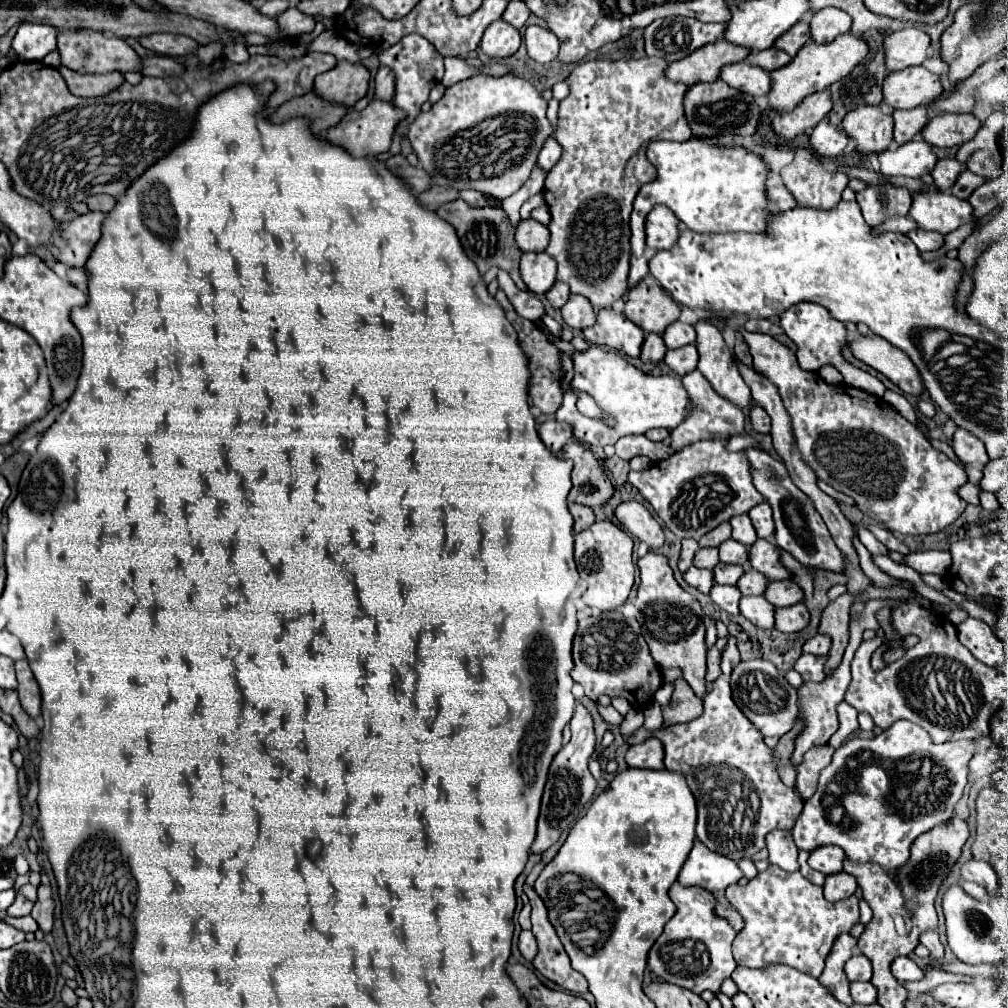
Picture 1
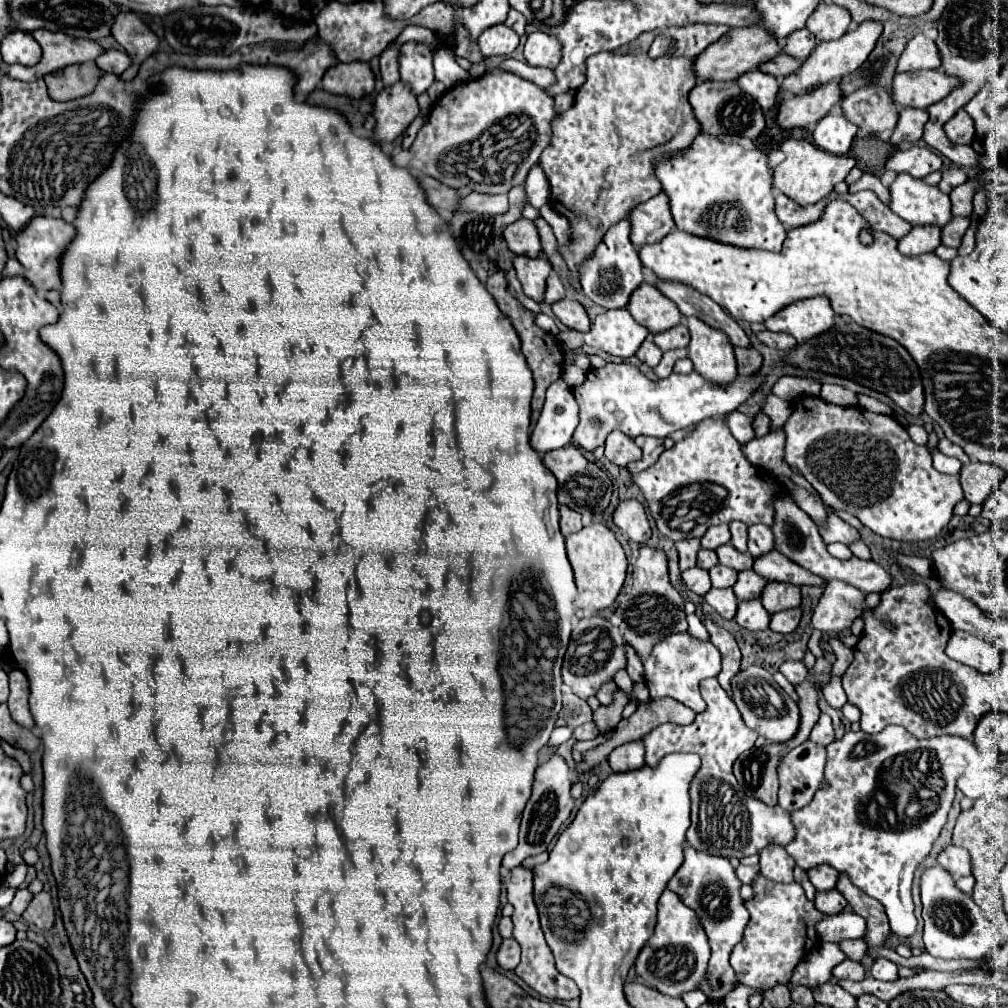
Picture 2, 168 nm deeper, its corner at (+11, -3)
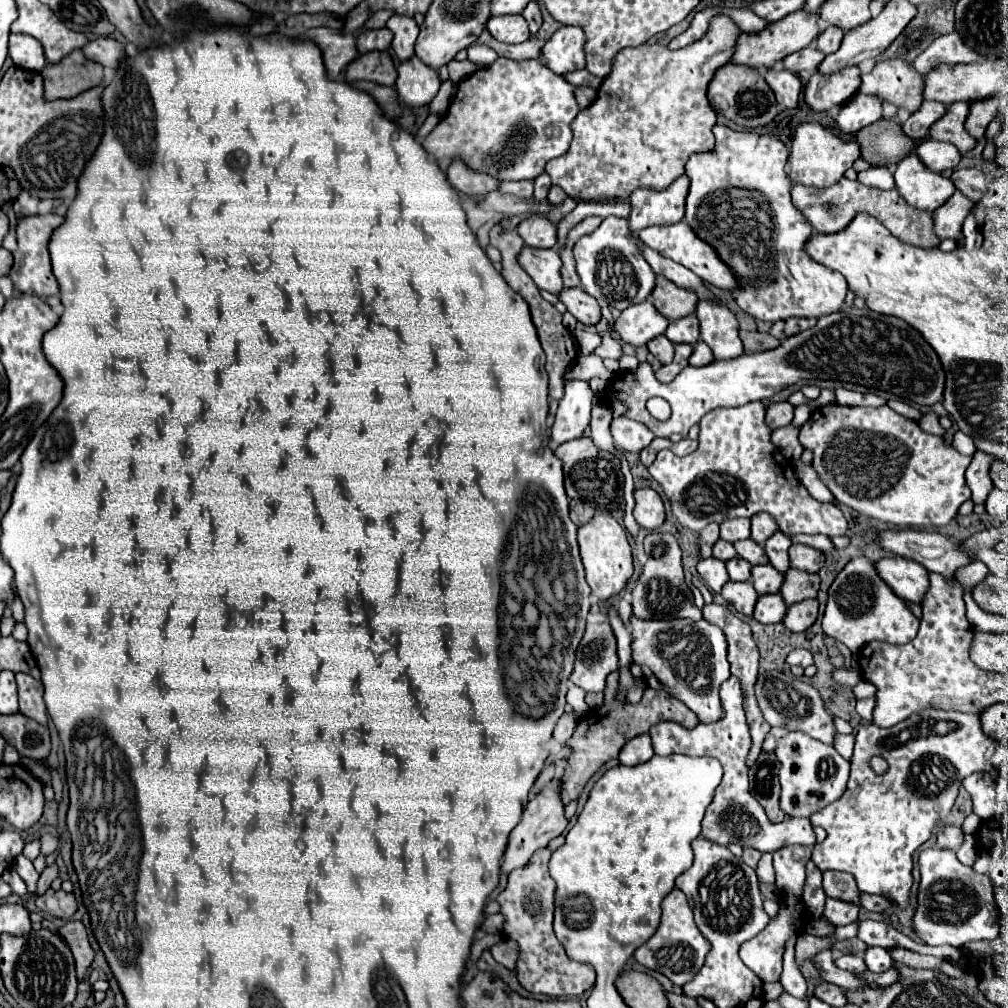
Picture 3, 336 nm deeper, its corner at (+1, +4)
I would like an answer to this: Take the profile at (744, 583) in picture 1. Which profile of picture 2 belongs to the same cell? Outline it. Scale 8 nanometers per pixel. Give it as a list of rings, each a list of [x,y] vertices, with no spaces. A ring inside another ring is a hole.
[[[744,570],[744,572],[738,572],[738,582],[732,588],[738,600],[754,600],[754,598],[760,598],[764,586],[766,586],[766,580],[762,576],[758,576],[754,570]]]

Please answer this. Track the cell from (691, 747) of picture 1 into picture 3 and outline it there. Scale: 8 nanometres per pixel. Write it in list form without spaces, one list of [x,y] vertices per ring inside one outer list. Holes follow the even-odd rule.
[[[730,675],[720,685],[720,699],[724,707],[724,717],[712,723],[700,723],[694,729],[686,729],[680,723],[664,721],[660,725],[654,725],[650,729],[652,745],[656,755],[672,755],[672,753],[684,753],[684,755],[712,755],[718,759],[724,767],[724,777],[716,789],[716,797],[706,809],[706,815],[702,819],[702,837],[708,841],[714,841],[718,845],[730,845],[738,843],[742,847],[754,847],[762,853],[776,851],[784,845],[800,843],[800,845],[814,845],[816,835],[812,831],[810,819],[804,817],[788,817],[780,823],[772,823],[764,811],[764,807],[752,797],[748,789],[748,765],[746,757],[752,747],[750,727],[746,723],[746,713],[742,709],[742,689],[738,677]]]

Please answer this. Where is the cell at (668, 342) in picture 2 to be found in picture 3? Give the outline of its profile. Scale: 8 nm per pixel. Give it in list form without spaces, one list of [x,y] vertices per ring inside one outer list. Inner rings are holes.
[[[686,315],[682,319],[670,321],[666,333],[664,333],[672,343],[698,343],[698,319],[696,315]]]

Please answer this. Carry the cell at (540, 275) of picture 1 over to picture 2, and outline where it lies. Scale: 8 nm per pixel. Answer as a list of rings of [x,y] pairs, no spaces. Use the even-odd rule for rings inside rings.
[[[516,256],[514,268],[516,268],[516,276],[524,288],[524,294],[536,302],[542,302],[544,292],[546,292],[546,278],[552,272],[550,262],[544,258]]]

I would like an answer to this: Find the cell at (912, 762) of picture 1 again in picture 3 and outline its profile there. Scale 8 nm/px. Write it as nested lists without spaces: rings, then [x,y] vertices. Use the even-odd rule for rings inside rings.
[[[926,709],[924,713],[928,715],[908,717],[906,721],[888,729],[876,727],[874,723],[862,725],[856,733],[856,745],[850,759],[852,773],[844,795],[810,817],[812,825],[820,825],[828,833],[826,839],[822,843],[816,843],[812,849],[812,861],[818,865],[818,869],[846,871],[856,877],[860,891],[888,895],[888,899],[896,903],[900,909],[906,909],[910,905],[910,889],[914,883],[912,877],[914,851],[922,843],[926,843],[932,831],[940,827],[944,819],[950,815],[964,777],[988,769],[990,757],[996,747],[992,739],[984,737],[978,715],[956,711],[948,713],[938,709]],[[876,755],[886,759],[888,763],[886,773],[876,773],[870,767],[870,759]]]

